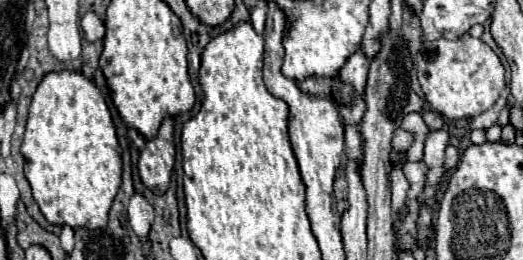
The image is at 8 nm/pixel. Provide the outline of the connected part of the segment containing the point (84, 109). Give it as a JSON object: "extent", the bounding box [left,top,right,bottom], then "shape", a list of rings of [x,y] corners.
{"extent":[21,71,121,227],"shape":[[[49,71],[41,79],[21,145],[25,177],[49,223],[105,227],[109,207],[121,185],[121,155],[109,105],[101,89],[83,71]]]}

